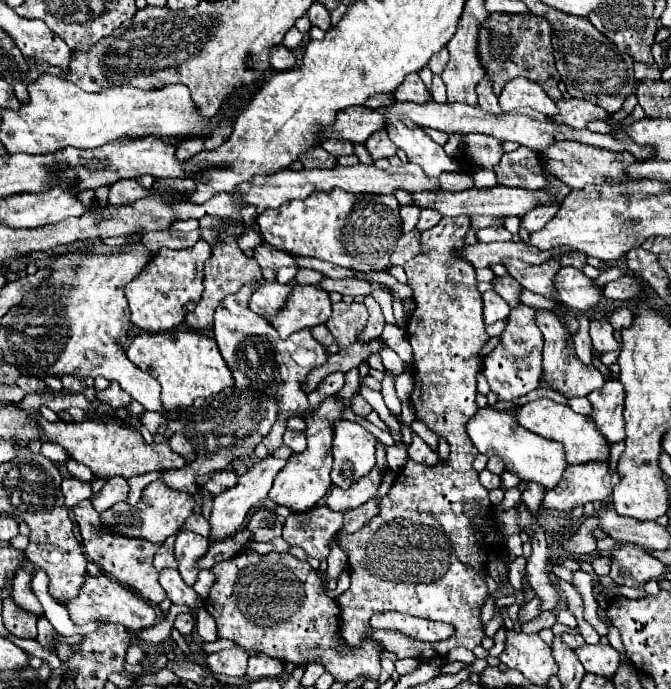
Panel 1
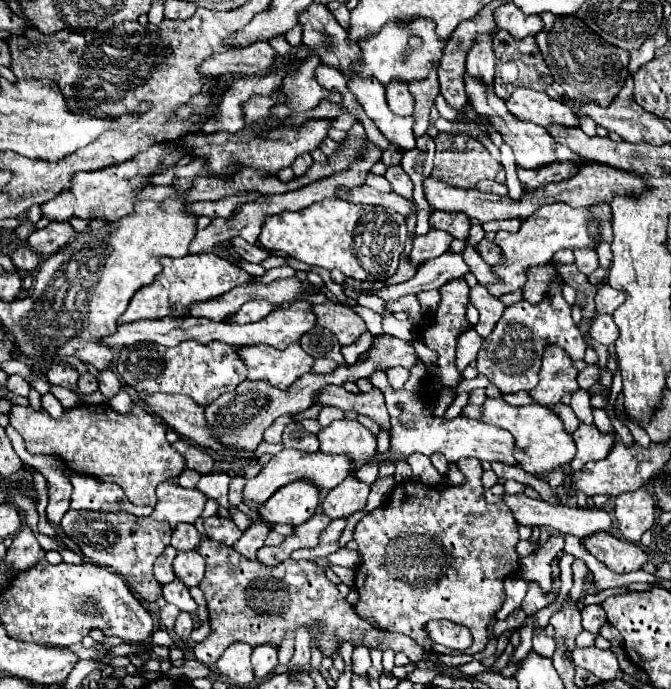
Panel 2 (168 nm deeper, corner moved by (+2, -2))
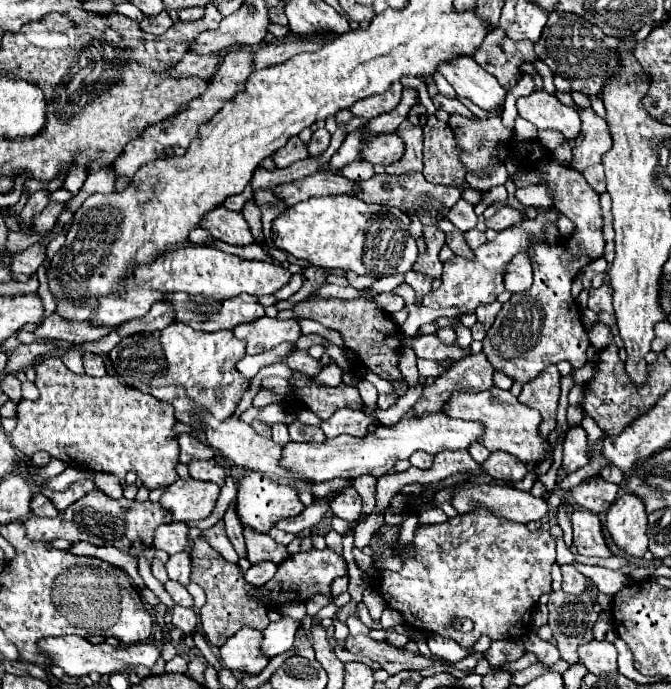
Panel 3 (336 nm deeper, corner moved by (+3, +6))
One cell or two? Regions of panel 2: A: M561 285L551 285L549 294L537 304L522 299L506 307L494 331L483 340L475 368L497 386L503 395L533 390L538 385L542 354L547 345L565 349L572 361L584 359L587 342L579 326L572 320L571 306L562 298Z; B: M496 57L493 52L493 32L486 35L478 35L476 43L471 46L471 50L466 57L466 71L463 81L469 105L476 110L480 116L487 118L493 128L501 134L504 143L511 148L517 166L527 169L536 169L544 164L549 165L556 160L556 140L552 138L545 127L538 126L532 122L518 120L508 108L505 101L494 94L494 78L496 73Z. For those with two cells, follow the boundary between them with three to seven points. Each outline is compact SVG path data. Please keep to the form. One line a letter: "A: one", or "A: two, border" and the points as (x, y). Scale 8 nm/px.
A: one
B: two, border (467, 72), (471, 77), (477, 78), (492, 91)

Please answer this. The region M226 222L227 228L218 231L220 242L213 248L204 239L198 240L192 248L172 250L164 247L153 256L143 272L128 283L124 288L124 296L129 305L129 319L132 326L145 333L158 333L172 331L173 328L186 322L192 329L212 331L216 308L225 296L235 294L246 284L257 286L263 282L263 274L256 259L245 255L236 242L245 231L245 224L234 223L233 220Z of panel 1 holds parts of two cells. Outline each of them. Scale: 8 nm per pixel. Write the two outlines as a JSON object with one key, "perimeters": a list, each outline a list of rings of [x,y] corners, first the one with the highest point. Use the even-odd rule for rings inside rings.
{"perimeters":[[[[226,220],[226,222],[227,228],[218,231],[220,242],[211,248],[212,254],[205,263],[202,298],[199,304],[196,305],[194,311],[188,313],[185,318],[187,325],[195,330],[212,331],[216,308],[225,296],[235,294],[235,292],[240,291],[240,288],[246,284],[254,284],[257,286],[257,284],[263,282],[263,274],[256,259],[254,257],[249,258],[245,255],[236,242],[236,239],[245,231],[245,224],[234,223],[233,220]]],[[[204,239],[198,240],[192,248],[159,250],[143,272],[124,288],[131,325],[145,333],[158,333],[172,331],[185,322],[186,315],[194,311],[202,298],[204,267],[211,254],[211,246]]]]}

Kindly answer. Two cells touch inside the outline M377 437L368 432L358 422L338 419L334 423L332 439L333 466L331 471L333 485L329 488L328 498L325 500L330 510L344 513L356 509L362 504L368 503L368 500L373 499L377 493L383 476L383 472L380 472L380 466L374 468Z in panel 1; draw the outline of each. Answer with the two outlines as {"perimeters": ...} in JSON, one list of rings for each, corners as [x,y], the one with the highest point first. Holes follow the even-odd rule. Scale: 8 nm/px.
{"perimeters":[[[[336,420],[333,427],[331,482],[348,489],[376,464],[375,436],[358,422]]],[[[376,466],[369,474],[355,480],[348,489],[332,485],[329,488],[328,498],[325,500],[328,508],[344,513],[368,503],[368,500],[373,499],[377,493],[378,487],[382,483],[382,476],[380,466]]]]}

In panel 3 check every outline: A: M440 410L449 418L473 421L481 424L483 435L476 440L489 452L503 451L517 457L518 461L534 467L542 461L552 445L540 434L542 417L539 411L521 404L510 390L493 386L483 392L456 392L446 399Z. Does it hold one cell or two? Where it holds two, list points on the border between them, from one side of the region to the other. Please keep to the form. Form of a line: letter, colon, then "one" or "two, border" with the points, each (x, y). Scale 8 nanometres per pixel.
A: one

